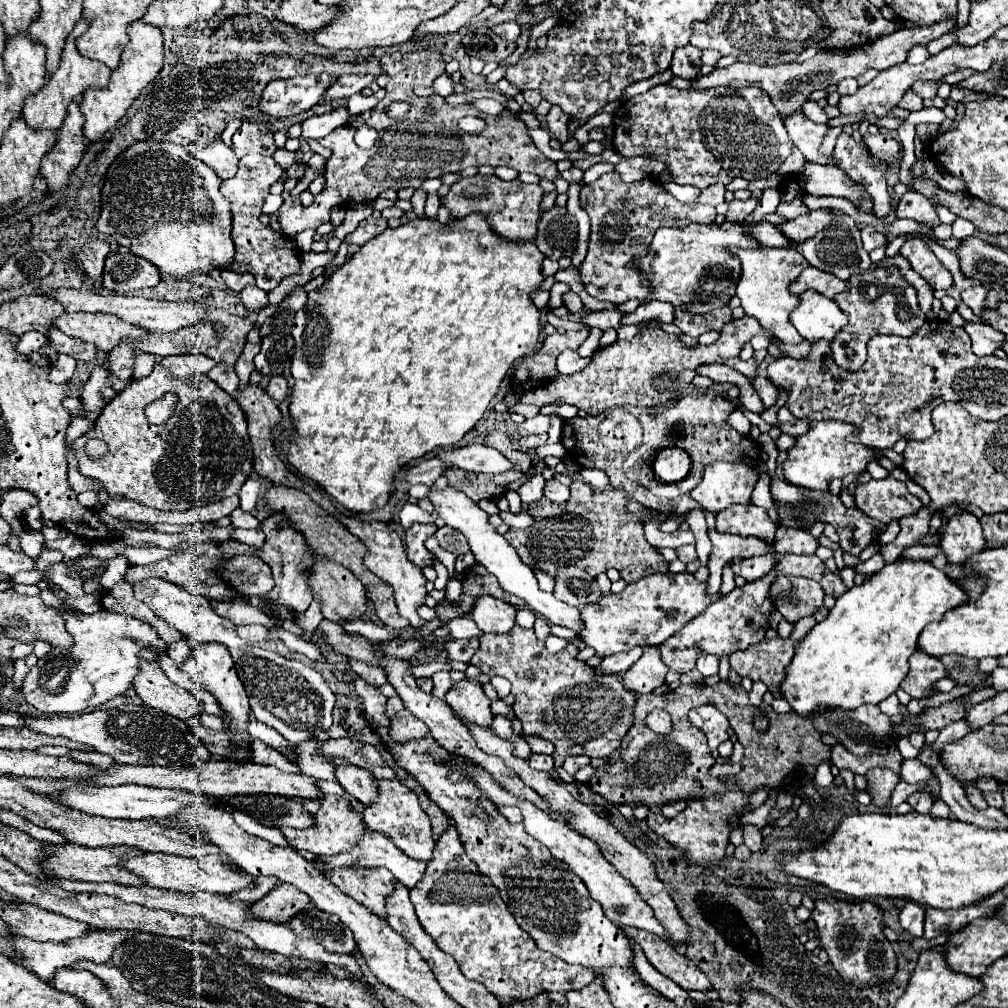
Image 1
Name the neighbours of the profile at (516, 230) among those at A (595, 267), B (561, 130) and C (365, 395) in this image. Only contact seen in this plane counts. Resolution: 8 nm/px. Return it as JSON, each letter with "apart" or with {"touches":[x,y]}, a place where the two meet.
{"A":"apart","B":"apart","C":{"touches":[491,228]}}

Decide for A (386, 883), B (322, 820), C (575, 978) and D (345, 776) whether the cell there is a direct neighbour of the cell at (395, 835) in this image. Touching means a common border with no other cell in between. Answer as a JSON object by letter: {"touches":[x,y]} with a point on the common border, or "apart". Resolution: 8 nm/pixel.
{"A":"apart","B":{"touches":[364,822]},"C":{"touches":[432,851]},"D":{"touches":[376,793]}}

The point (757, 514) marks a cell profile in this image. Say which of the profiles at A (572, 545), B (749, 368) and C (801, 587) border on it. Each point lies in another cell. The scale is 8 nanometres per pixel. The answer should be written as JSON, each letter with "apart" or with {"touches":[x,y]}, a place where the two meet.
{"A":"apart","B":"apart","C":"apart"}

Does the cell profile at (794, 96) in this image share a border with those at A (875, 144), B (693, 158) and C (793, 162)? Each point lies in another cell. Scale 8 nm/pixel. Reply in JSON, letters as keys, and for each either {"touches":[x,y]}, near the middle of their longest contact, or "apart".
{"A":"apart","B":{"touches":[741,88]},"C":"apart"}

